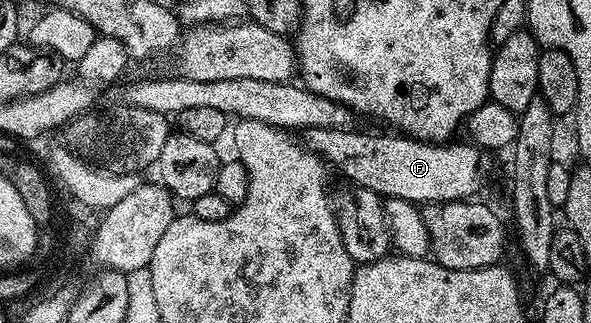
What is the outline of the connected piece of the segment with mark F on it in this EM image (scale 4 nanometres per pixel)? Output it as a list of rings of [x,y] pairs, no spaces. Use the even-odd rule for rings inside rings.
[[[309,128],[302,133],[302,143],[306,144],[311,151],[316,152],[332,169],[335,168],[339,172],[343,172],[343,176],[347,180],[352,180],[356,189],[364,188],[365,190],[373,190],[378,196],[382,196],[387,200],[393,198],[405,198],[409,202],[420,206],[429,204],[440,204],[441,202],[453,202],[454,200],[469,200],[478,197],[480,194],[479,187],[483,184],[483,156],[475,144],[464,142],[465,144],[455,144],[456,142],[428,142],[426,140],[412,140],[406,134],[391,134],[395,136],[374,136],[371,132],[355,132],[356,130],[348,130],[346,128]]]

